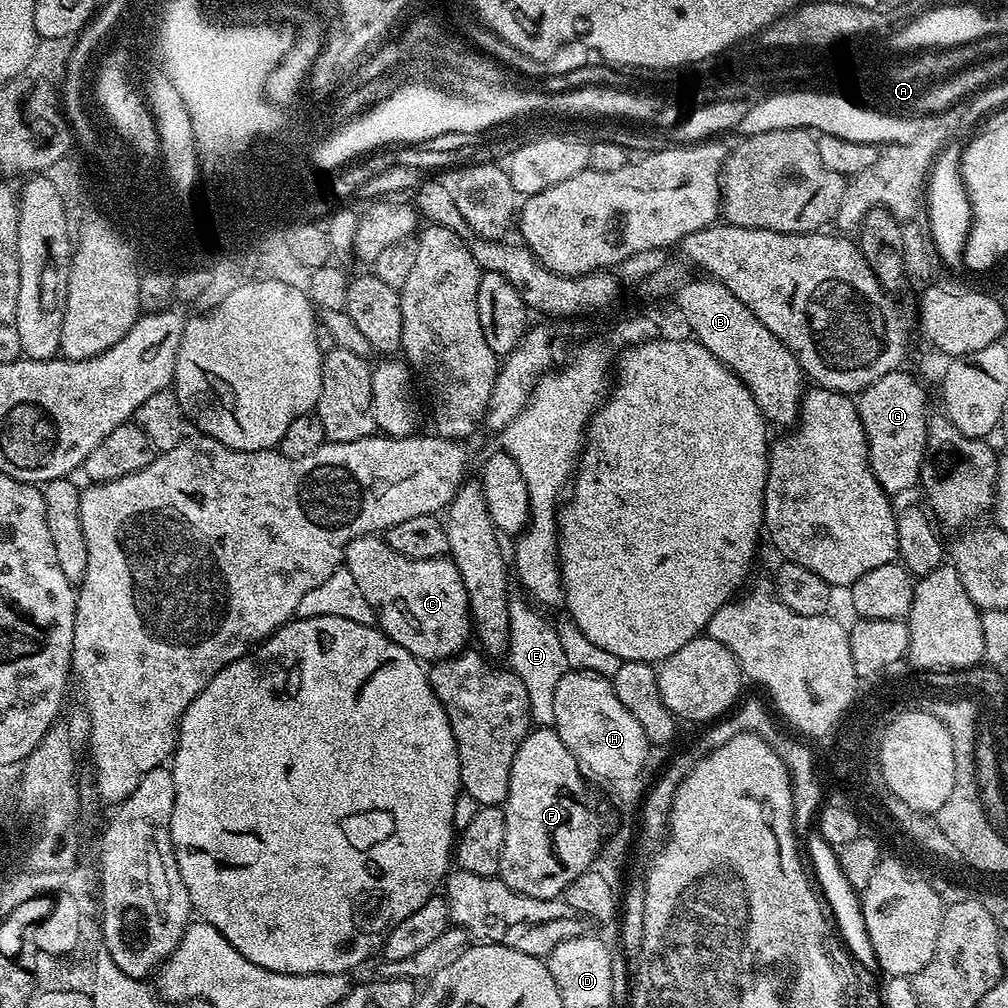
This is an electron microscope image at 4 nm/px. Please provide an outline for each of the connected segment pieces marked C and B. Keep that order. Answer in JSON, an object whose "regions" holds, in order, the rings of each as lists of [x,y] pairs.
{"regions":[[[[379,535],[359,536],[346,546],[344,561],[351,561],[366,602],[374,605],[376,624],[385,636],[421,662],[458,656],[474,636],[466,586],[451,558],[411,560],[395,552]]],[[[700,279],[704,280],[692,280],[676,292],[676,308],[684,315],[692,331],[689,333],[748,387],[769,425],[793,423],[799,415],[799,401],[806,386],[806,377],[796,355],[774,338],[774,334],[770,334],[770,330],[766,330],[752,311],[738,302],[719,280]]]]}

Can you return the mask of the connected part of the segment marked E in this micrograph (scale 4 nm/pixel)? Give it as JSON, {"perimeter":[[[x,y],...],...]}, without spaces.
{"perimeter":[[[516,596],[509,599],[508,617],[508,660],[509,669],[518,674],[529,695],[531,714],[529,719],[537,727],[551,727],[554,720],[554,692],[558,682],[570,669],[563,653],[562,644],[558,639],[555,625],[538,612],[531,603],[526,604]]]}

